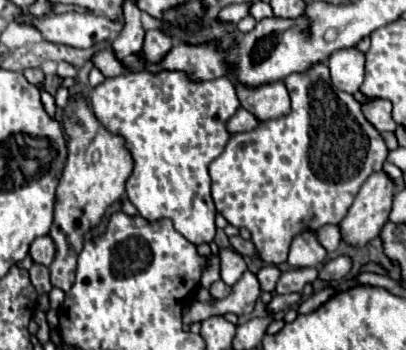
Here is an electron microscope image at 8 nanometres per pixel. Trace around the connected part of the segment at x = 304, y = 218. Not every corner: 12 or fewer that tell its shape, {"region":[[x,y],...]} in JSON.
{"region":[[328,66],[230,136],[216,210],[274,266],[340,224],[388,148]]}

